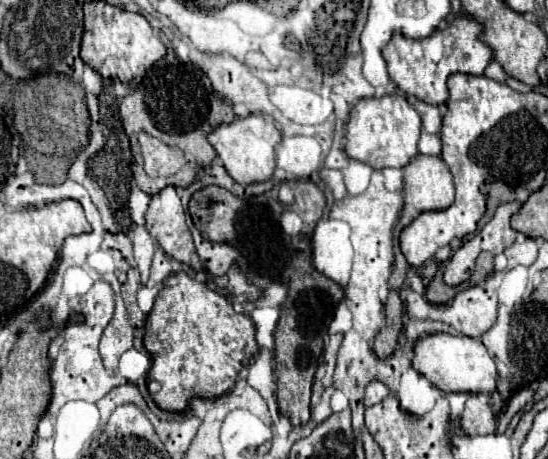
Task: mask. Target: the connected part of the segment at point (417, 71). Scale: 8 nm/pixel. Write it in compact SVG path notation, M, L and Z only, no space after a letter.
M458 16L444 30L436 30L432 36L422 40L412 40L402 34L394 34L386 48L382 48L382 56L388 66L388 74L392 82L404 92L412 94L428 104L444 104L448 100L446 94L446 78L454 72L464 74L484 74L484 68L492 60L492 48L480 40L484 32L482 24L472 18Z

